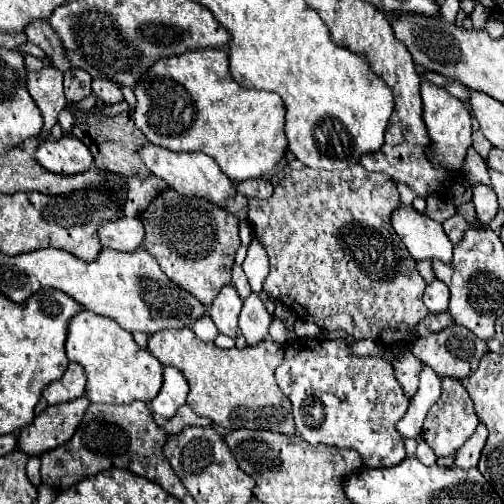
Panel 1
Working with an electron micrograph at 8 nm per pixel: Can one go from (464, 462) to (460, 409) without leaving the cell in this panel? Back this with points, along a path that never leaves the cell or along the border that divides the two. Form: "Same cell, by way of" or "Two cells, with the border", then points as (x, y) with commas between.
Two cells, with the border (454, 456), (458, 448), (461, 448), (462, 444), (465, 444), (466, 440), (474, 434), (479, 423)

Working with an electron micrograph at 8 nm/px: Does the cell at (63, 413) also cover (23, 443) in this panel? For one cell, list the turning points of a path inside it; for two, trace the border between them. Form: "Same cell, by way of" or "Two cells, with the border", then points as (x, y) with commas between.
Same cell, by way of (26, 441)

